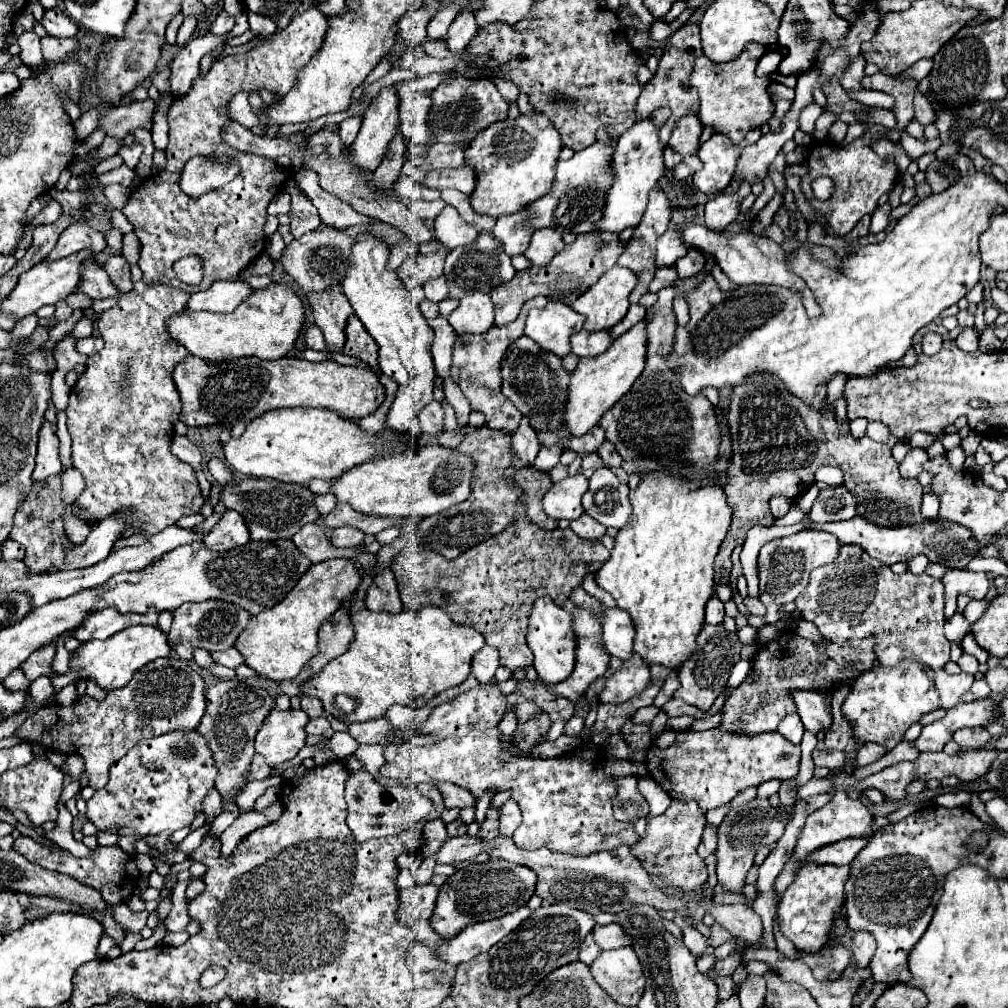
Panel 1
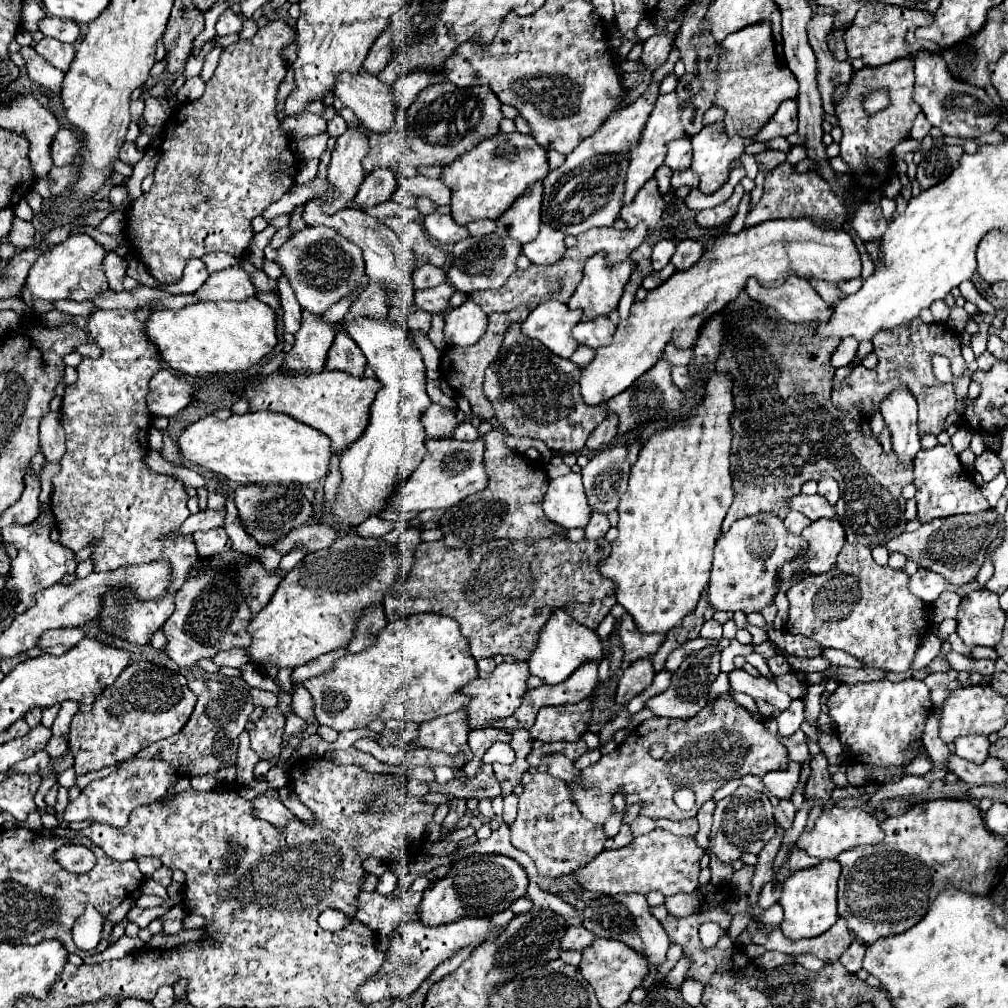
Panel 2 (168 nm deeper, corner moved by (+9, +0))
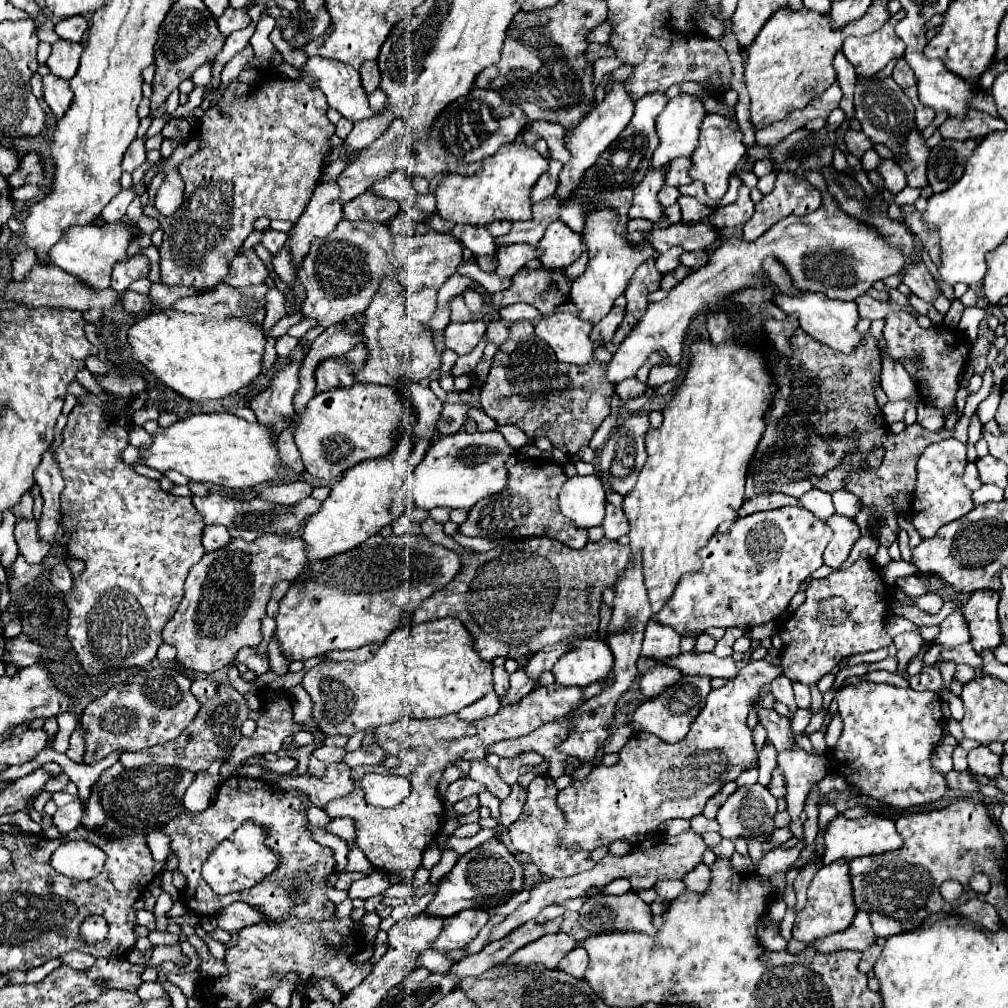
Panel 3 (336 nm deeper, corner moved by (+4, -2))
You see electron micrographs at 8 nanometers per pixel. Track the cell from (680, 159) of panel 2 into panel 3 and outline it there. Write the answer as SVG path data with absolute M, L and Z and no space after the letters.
M678 157L674 161L670 161L668 173L666 173L666 185L686 185L692 181L690 177L690 169L692 169L692 159L690 157Z

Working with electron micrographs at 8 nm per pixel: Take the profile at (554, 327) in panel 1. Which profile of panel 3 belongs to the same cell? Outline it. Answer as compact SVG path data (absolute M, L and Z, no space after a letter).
M562 311L554 315L544 315L534 325L536 335L552 347L556 357L564 363L574 365L586 365L592 361L592 351L598 345L590 341L590 329L592 325L588 321Z

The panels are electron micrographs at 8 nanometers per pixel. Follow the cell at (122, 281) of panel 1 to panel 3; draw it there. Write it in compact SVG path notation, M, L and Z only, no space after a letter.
M134 255L124 261L118 261L112 271L112 289L120 295L128 289L132 281L146 277L148 271L150 271L150 263L144 255Z

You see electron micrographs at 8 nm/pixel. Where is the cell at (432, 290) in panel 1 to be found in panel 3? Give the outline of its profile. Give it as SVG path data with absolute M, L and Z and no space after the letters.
M458 295L458 297L454 297L454 299L450 299L450 319L452 321L458 321L458 323L462 323L462 321L470 321L472 319L472 313L466 309L466 305L464 305L464 301L462 301L462 297Z

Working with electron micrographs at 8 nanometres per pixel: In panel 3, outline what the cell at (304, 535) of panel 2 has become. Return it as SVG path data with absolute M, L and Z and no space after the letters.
M266 533L264 537L258 537L256 541L248 543L242 539L232 539L226 549L218 549L212 553L206 553L190 571L186 577L186 593L178 607L178 611L172 615L172 619L166 623L162 637L164 643L170 643L178 649L176 661L184 665L186 669L200 671L200 673L212 673L220 671L234 663L236 653L242 647L258 647L262 641L260 635L260 619L266 615L266 603L270 599L272 587L282 579L298 579L306 565L306 541L300 535L276 535Z

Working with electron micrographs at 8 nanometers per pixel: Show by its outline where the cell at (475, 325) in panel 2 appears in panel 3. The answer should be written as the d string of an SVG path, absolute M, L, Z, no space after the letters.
M476 319L468 323L450 323L444 331L446 345L458 355L468 355L484 337L486 321Z

